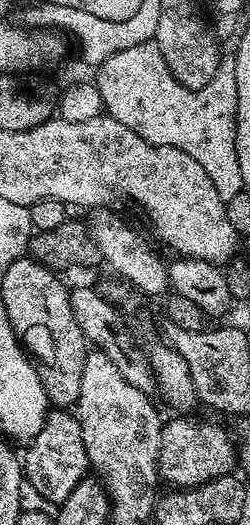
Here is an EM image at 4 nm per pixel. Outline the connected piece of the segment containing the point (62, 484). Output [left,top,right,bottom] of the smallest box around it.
[22,411,89,505]

